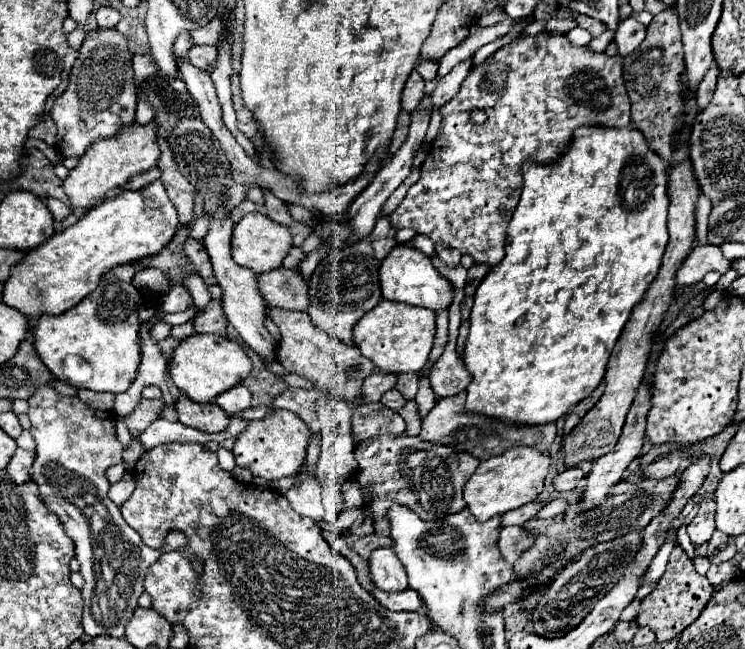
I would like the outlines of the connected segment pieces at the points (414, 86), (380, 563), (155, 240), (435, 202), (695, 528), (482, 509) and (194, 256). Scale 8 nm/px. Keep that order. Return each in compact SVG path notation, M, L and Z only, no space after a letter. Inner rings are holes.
M412 71L412 75L406 81L404 93L402 93L402 109L412 113L422 97L424 97L424 79L420 77L418 71Z
M390 547L374 549L372 555L370 555L368 565L370 565L372 581L374 581L374 585L378 589L384 589L384 591L402 591L402 589L408 589L406 569L398 561L394 549L390 549Z
M160 179L148 183L146 187L138 191L124 191L116 199L106 199L104 203L88 209L78 223L72 227L56 233L46 241L46 245L40 245L38 249L32 249L20 259L12 269L10 277L4 283L2 291L2 303L10 305L12 309L18 309L28 319L36 319L40 315L62 315L64 311L72 309L76 303L80 303L88 293L92 293L100 281L100 275L104 275L114 265L124 265L132 261L140 261L144 257L152 257L166 249L170 239L174 237L174 231L178 227L178 213L172 201L166 195L166 189Z
M544 31L534 37L516 39L492 53L482 65L472 67L458 95L440 109L442 129L420 167L420 181L408 189L404 201L390 215L392 227L416 229L432 241L444 241L450 249L470 253L476 263L498 265L504 257L506 227L522 193L524 161L528 157L538 163L554 161L570 145L574 129L582 125L630 125L630 101L622 79L622 61L620 55L608 57L588 47L576 47L566 41L566 35ZM474 109L482 109L488 115L482 125L470 119Z
M704 499L698 507L698 513L694 517L694 521L688 525L688 535L694 547L700 547L704 543L710 541L716 525L714 525L714 509L716 503L712 499Z
M512 447L498 457L486 459L480 463L470 481L464 485L466 507L478 521L488 521L494 515L504 515L512 509L518 509L534 501L542 493L548 467L550 457L532 447Z
M188 239L184 251L186 251L188 261L196 267L198 275L204 279L204 283L206 283L206 285L214 285L214 283L216 283L216 277L214 277L212 265L210 265L210 257L206 257L206 249L204 249L202 241Z

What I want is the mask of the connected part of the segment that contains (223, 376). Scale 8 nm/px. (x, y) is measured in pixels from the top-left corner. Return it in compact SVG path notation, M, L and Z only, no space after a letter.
M190 335L172 353L172 361L168 367L170 379L174 385L188 395L190 399L198 403L210 403L214 401L220 393L236 387L238 383L244 381L244 377L250 373L252 361L246 355L246 351L236 343L226 337L214 337L214 335Z

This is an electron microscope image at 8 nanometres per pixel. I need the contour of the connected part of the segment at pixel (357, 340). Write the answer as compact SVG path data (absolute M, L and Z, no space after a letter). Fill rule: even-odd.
M382 299L354 325L354 347L386 373L418 373L430 355L436 333L436 317L426 307L394 303Z

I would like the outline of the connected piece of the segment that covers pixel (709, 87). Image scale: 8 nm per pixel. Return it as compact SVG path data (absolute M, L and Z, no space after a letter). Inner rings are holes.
M712 63L712 65L710 65L710 69L706 71L706 75L702 77L702 81L698 83L698 89L696 89L698 97L696 97L696 101L698 101L700 109L706 109L706 105L710 103L710 97L714 95L714 89L716 89L718 73L720 73L718 65L714 65L714 63Z

